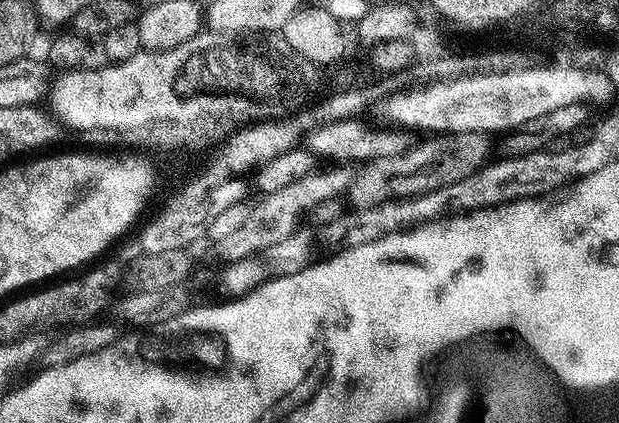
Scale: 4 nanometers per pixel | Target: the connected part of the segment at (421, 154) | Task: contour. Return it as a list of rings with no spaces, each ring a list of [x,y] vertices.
[[[454,132],[424,139],[426,140],[421,144],[420,141],[413,143],[412,147],[394,158],[367,161],[361,167],[364,169],[353,175],[352,183],[349,184],[346,193],[347,203],[349,205],[352,203],[351,207],[357,210],[429,194],[474,174],[490,158],[488,156],[490,136],[487,132]]]

